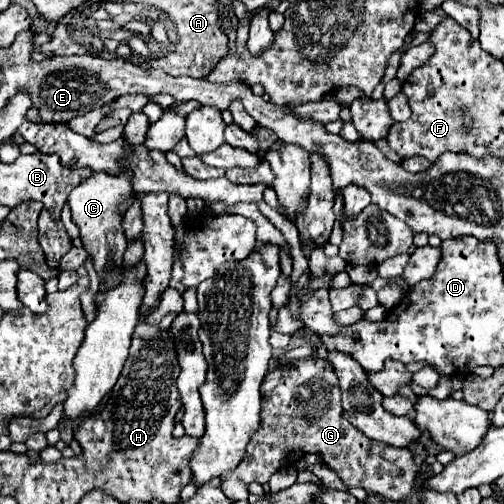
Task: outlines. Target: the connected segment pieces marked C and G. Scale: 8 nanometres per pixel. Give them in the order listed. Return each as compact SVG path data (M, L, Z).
M93 172L69 196L71 218L73 218L75 226L79 228L79 238L83 242L83 248L87 250L89 258L93 260L93 268L95 268L95 272L99 276L105 274L105 270L109 270L109 254L115 256L113 262L123 258L127 242L125 242L123 230L121 230L119 206L121 206L121 202L129 200L131 196L133 196L131 172L121 172L119 176L109 176L109 174L103 174L103 172Z
M313 356L287 362L265 376L265 382L261 384L261 430L249 440L241 466L221 476L221 490L229 500L247 500L247 486L251 482L265 484L279 468L289 466L293 460L311 452L319 454L347 486L373 490L393 502L409 496L417 478L417 464L411 450L369 440L351 426L341 414L341 392L335 382L337 374L331 362Z

